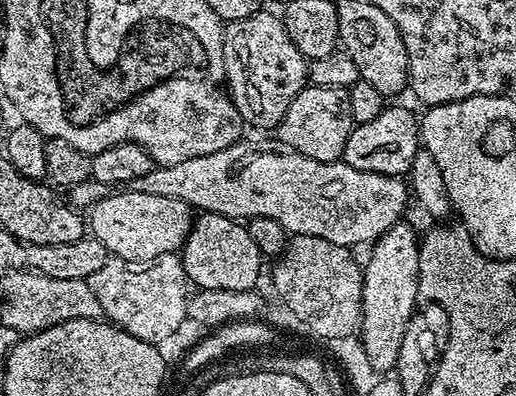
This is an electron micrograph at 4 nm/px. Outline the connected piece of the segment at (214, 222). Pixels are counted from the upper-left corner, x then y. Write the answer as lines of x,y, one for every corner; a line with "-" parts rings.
201,212
193,220
188,238
184,240
182,260
184,273
197,290
246,291
257,288
262,254
254,239
250,239
247,224
221,214

